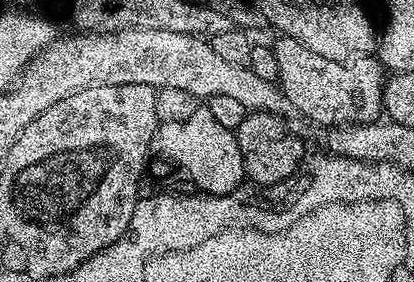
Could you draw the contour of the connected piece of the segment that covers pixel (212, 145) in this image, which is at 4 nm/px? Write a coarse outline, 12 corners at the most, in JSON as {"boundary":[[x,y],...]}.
{"boundary":[[207,106],[158,123],[152,151],[222,196],[246,179],[234,129]]}

